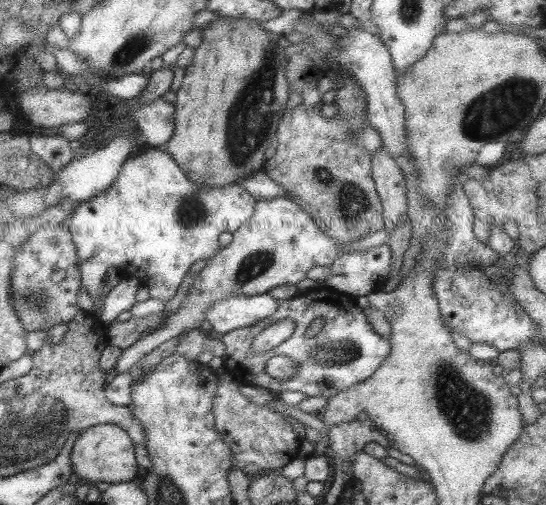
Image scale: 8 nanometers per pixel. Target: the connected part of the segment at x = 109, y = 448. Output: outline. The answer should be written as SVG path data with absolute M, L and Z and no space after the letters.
M113 424L91 426L78 434L71 448L71 469L78 475L79 482L88 480L88 482L114 484L132 481L138 474L134 446L135 442L119 426Z

